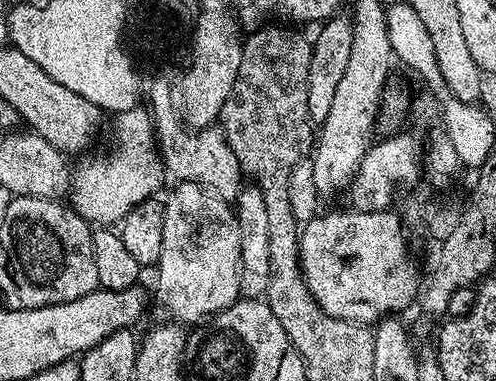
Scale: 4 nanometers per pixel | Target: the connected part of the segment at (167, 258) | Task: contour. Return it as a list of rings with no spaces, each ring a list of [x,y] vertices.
[[[178,181],[175,189],[164,197],[164,247],[160,247],[158,293],[175,322],[183,326],[201,326],[220,311],[233,305],[240,297],[240,267],[242,266],[242,236],[235,210],[216,191],[200,183]]]

